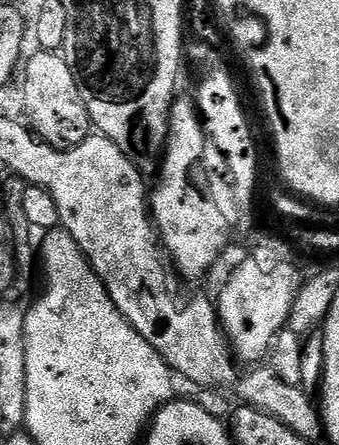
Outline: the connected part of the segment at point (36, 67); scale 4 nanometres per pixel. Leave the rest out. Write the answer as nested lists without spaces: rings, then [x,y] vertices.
[[[34,50],[34,55],[24,64],[25,67],[25,107],[29,110],[28,122],[31,130],[37,138],[44,143],[49,143],[52,147],[66,148],[79,145],[83,140],[88,139],[91,134],[91,124],[87,105],[79,93],[79,85],[67,65],[64,54],[56,51]]]

